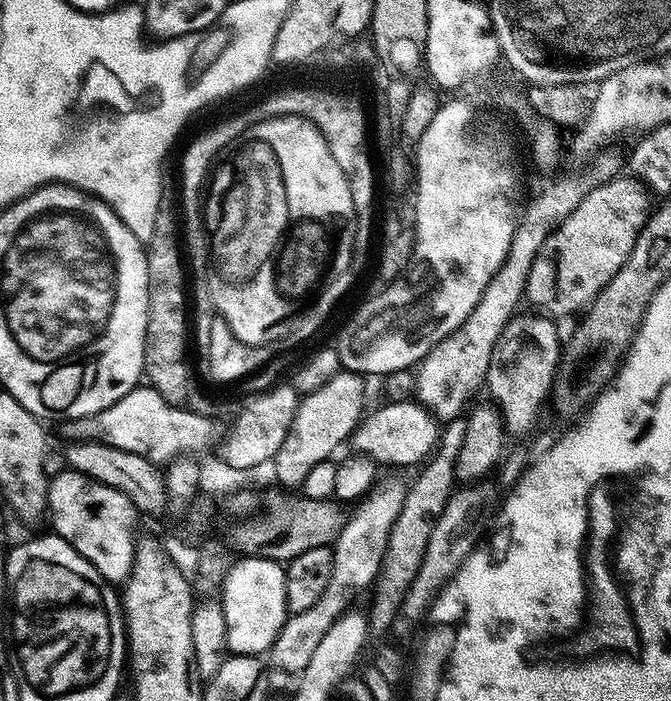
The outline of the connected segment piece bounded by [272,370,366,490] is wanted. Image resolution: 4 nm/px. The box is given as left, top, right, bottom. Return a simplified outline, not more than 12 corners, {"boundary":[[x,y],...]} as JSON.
{"boundary":[[342,370],[301,399],[272,459],[281,489],[356,431],[361,373]]}

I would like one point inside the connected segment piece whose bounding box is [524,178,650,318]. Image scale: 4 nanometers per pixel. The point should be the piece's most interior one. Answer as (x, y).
(579, 257)

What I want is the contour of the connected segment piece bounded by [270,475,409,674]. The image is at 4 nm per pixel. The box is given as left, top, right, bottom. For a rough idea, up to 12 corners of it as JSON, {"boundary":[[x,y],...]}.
{"boundary":[[381,475],[332,548],[334,570],[310,610],[291,613],[271,646],[303,672],[359,592],[375,585],[406,501]]}

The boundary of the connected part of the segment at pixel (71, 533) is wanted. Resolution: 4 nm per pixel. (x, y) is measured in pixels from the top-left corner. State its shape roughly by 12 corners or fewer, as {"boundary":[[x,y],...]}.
{"boundary":[[66,470],[46,520],[106,581],[132,574],[137,508]]}

